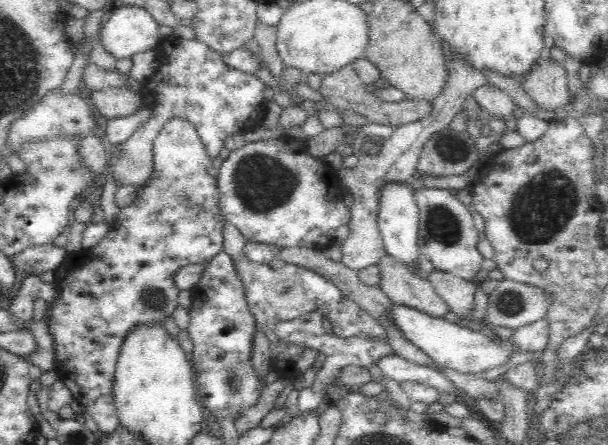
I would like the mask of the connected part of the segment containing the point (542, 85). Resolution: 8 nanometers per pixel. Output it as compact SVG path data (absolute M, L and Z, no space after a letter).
M551 44L543 47L543 54L533 66L527 78L522 81L524 91L535 99L542 108L557 108L568 106L567 87L568 72L562 64L551 58Z

